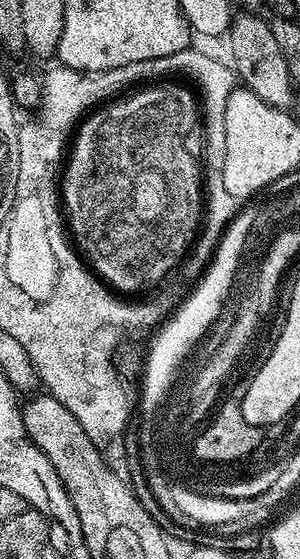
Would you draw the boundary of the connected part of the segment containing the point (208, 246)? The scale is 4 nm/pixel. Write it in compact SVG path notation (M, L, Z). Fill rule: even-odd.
M179 51L170 53L170 57L154 57L150 61L134 61L130 65L122 65L105 71L79 71L63 65L55 65L42 75L42 94L38 104L40 116L33 127L24 127L22 134L27 139L60 139L67 144L74 128L93 109L125 94L137 85L149 81L160 81L165 77L183 77L194 84L202 104L202 131L204 127L204 159L202 155L202 175L206 180L206 191L212 194L212 200L206 203L206 222L199 232L198 238L191 248L190 254L183 260L188 266L188 275L192 281L199 280L206 264L213 258L216 247L224 234L225 224L237 214L238 203L226 193L226 185L222 181L222 169L226 165L226 101L230 101L230 93L237 86L238 79L233 68L227 62L215 59L204 51Z

